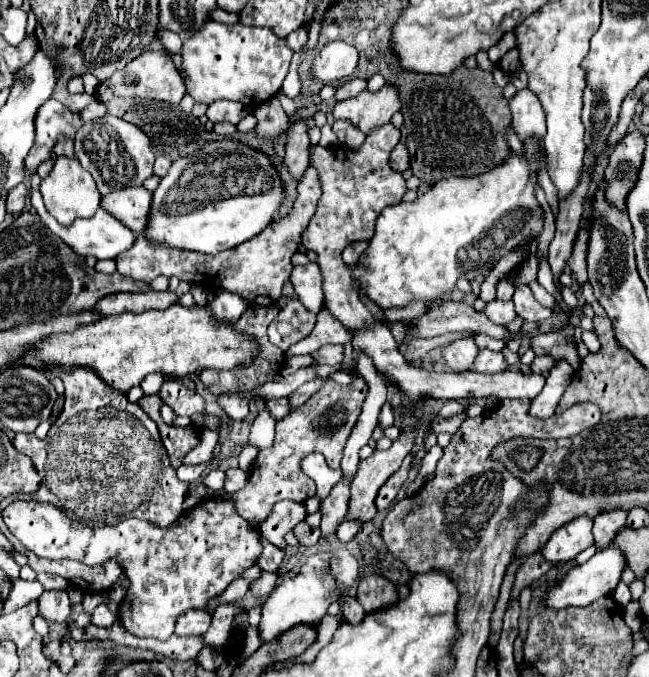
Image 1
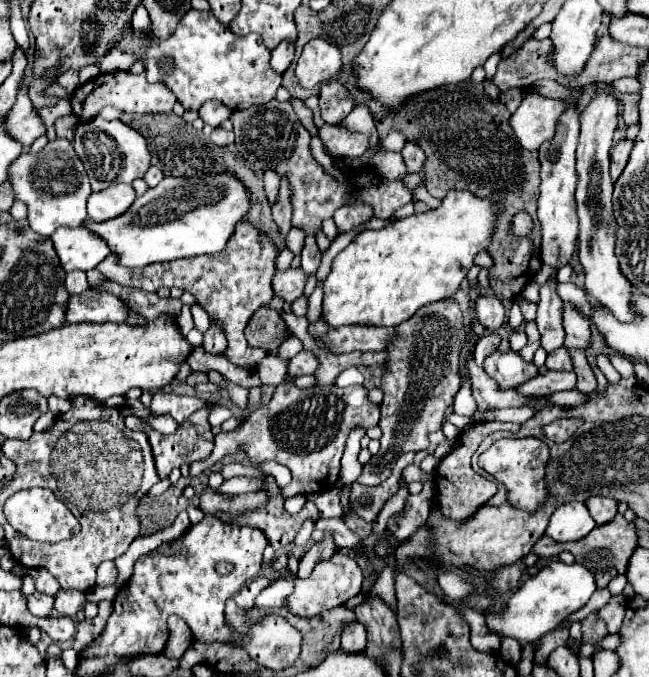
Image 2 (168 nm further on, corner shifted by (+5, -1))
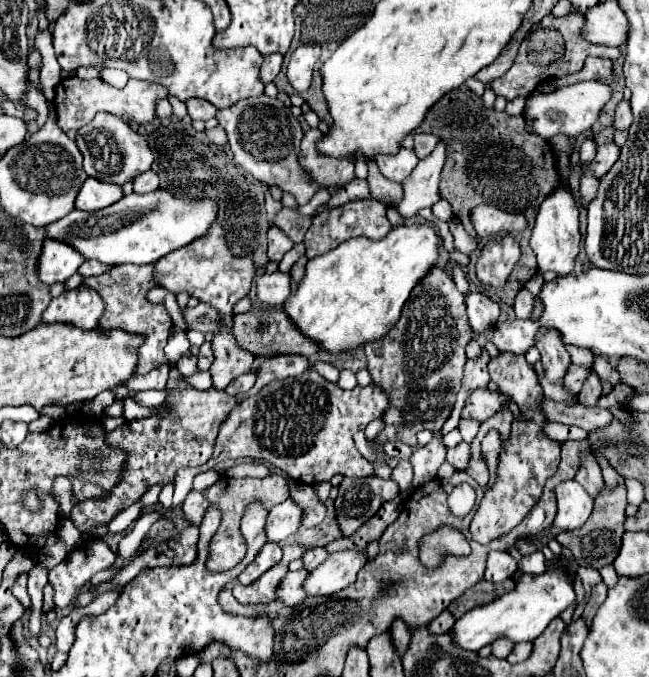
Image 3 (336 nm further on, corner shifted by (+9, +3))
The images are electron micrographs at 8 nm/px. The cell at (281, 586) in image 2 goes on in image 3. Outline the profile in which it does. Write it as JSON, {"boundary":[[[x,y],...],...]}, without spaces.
{"boundary":[[[304,568],[298,572],[288,572],[284,576],[284,580],[280,582],[280,586],[276,588],[278,602],[284,602],[286,606],[296,606],[298,602],[302,602],[306,598],[306,594],[302,590],[302,582],[306,576],[308,576],[308,572]]]}

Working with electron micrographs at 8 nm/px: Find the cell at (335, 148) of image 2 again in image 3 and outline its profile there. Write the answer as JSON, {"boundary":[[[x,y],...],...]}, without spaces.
{"boundary":[[[310,128],[300,146],[300,166],[310,172],[314,182],[326,186],[344,186],[354,178],[354,158],[326,158],[316,150],[318,138],[324,136],[322,130]]]}

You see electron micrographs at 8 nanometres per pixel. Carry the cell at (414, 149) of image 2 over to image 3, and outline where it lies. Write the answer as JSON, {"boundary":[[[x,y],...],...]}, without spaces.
{"boundary":[[[418,134],[414,136],[414,152],[416,156],[422,160],[426,158],[438,144],[438,138],[436,136],[430,136],[430,134]]]}

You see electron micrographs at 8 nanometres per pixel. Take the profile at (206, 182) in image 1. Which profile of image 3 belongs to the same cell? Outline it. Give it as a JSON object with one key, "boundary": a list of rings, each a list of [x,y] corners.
{"boundary":[[[154,190],[148,194],[128,194],[116,204],[96,210],[72,214],[46,226],[46,236],[56,238],[74,246],[86,258],[96,258],[110,266],[120,264],[154,264],[162,256],[188,246],[196,238],[208,234],[212,222],[218,216],[218,204],[214,200],[180,200],[164,190]]]}

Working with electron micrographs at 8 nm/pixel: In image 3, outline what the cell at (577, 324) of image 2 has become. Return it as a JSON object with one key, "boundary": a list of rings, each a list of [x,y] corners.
{"boundary":[[[594,356],[594,364],[592,364],[592,370],[602,378],[602,380],[608,380],[612,386],[614,384],[618,384],[618,380],[620,380],[620,376],[618,376],[618,372],[608,364],[608,360],[606,358],[600,358],[600,356]]]}

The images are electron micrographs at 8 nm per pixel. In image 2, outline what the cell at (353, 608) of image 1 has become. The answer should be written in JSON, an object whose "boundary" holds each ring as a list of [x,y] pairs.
{"boundary":[[[360,622],[350,624],[342,632],[342,650],[346,654],[362,654],[366,650],[366,630]]]}

